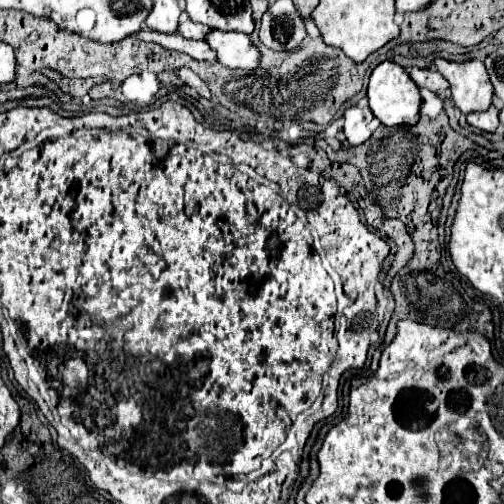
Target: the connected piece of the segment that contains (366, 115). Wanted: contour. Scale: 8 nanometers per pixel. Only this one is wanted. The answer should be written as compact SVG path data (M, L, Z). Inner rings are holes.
M363 99L363 105L355 103L355 105L347 107L343 113L343 121L345 121L343 133L345 133L347 141L351 145L361 145L363 141L367 141L371 137L371 131L373 131L373 127L371 127L373 119L375 117L373 117L371 109L367 107L365 99Z

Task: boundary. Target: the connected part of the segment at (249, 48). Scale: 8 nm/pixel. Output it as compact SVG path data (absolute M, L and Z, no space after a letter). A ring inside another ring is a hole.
M211 29L205 41L217 53L217 61L229 69L255 69L259 63L259 51L245 33Z

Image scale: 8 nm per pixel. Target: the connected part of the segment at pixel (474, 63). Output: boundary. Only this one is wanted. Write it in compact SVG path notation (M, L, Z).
M435 59L437 71L449 81L451 99L461 113L485 111L491 105L493 85L481 61L471 59L463 63Z

